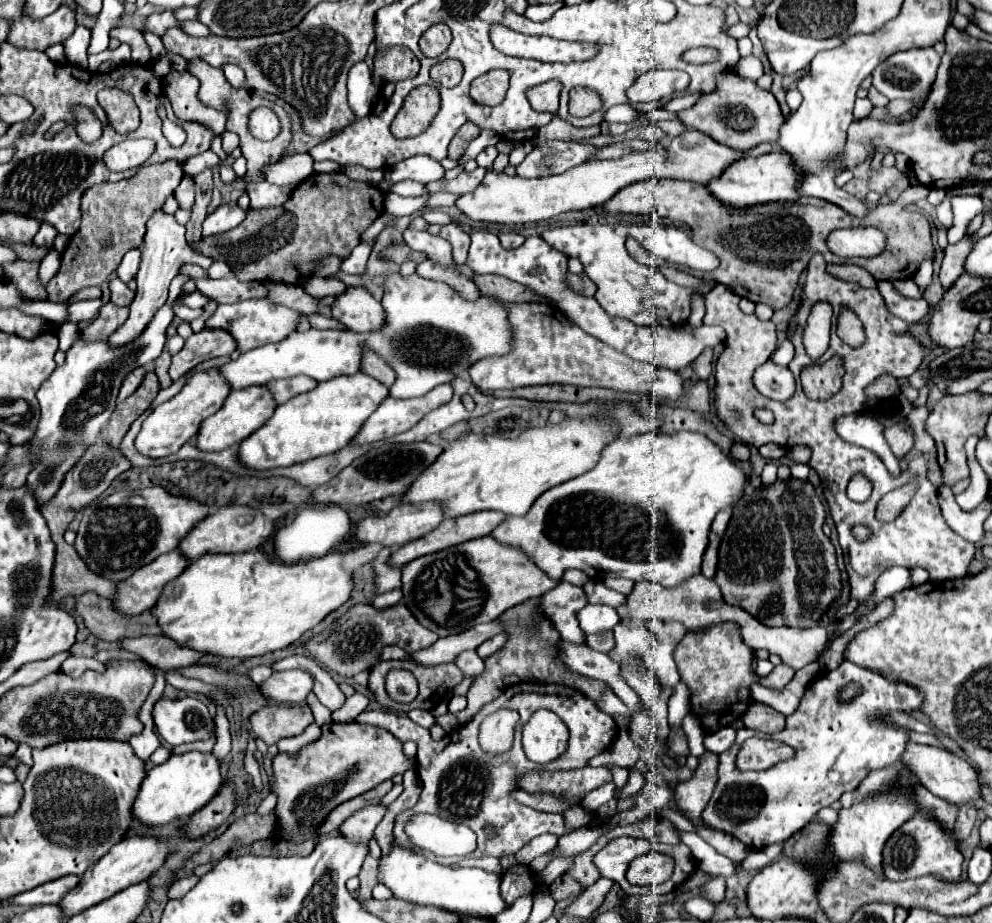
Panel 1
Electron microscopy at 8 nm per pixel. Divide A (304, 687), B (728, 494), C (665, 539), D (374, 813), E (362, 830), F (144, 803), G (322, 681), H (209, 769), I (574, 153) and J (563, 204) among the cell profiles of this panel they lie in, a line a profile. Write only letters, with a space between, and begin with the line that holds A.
A
B C
D E
F H
G
I
J

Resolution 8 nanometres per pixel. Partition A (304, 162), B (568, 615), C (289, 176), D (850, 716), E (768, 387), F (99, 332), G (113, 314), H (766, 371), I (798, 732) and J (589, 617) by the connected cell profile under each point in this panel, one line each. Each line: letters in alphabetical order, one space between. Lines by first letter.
A C
B
D I
E H
F G
J

